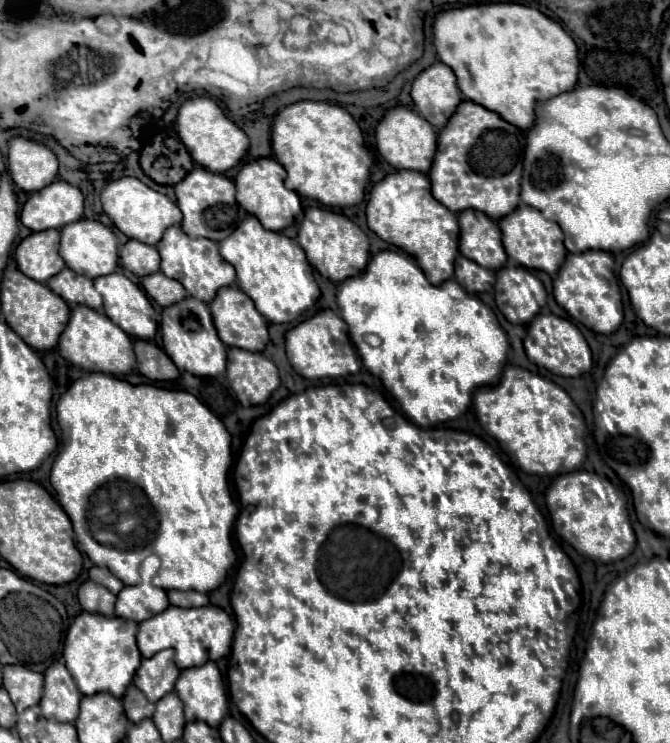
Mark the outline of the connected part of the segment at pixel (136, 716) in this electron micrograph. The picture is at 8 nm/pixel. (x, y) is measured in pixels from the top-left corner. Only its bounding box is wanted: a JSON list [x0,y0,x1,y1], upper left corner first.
[123,686,155,722]

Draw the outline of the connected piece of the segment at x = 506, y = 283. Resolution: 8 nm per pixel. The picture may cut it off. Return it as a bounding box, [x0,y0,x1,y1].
[495,266,546,324]

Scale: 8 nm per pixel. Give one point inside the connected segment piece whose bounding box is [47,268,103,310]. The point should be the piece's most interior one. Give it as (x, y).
(76, 289)

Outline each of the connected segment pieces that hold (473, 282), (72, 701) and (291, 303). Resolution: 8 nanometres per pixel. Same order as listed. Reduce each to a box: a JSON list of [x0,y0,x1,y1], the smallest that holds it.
[[455,256,495,294],[39,662,81,722],[219,216,321,324]]

